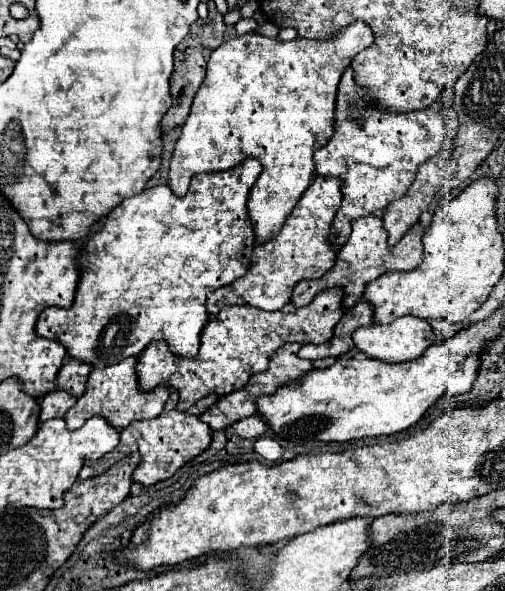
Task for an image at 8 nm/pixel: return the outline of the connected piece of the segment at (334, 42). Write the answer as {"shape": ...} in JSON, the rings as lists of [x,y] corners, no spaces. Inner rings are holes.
{"shape":[[[355,22],[353,26],[343,28],[337,36],[325,42],[301,38],[293,42],[281,42],[277,38],[259,36],[257,32],[223,42],[217,50],[213,50],[207,64],[207,76],[193,98],[185,124],[181,126],[181,136],[175,144],[169,170],[171,192],[175,196],[185,196],[195,174],[229,170],[245,158],[259,160],[263,170],[249,196],[249,214],[257,242],[269,242],[275,234],[279,234],[283,222],[311,184],[315,170],[313,152],[317,146],[325,146],[333,136],[335,96],[341,74],[351,64],[351,60],[371,44],[373,32],[363,22]]]}

